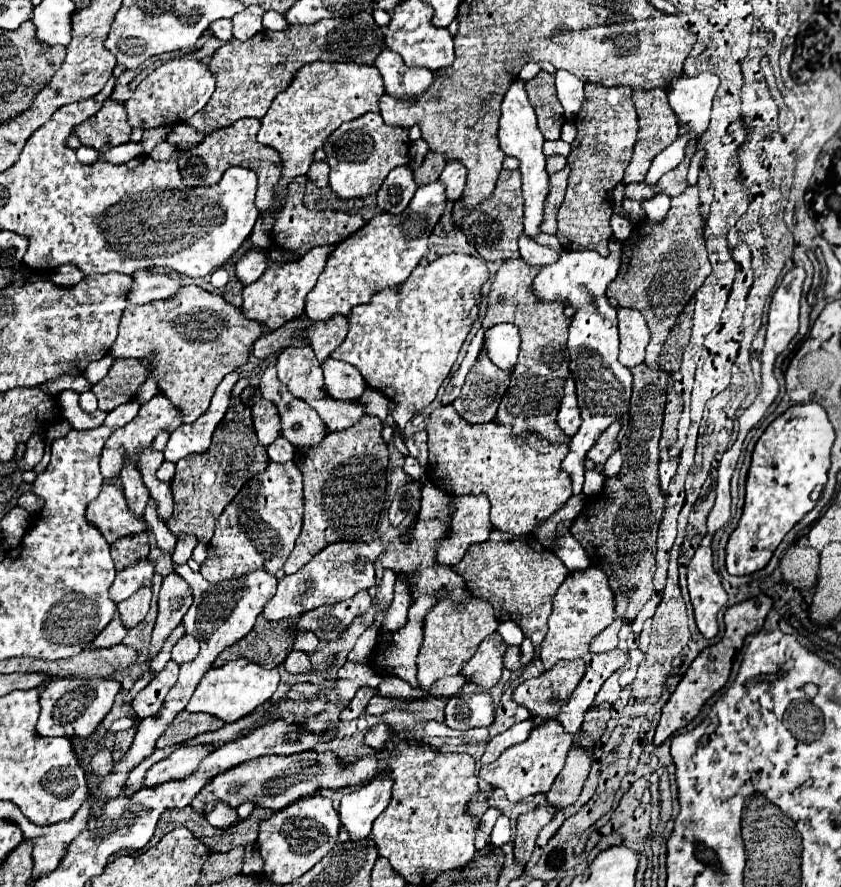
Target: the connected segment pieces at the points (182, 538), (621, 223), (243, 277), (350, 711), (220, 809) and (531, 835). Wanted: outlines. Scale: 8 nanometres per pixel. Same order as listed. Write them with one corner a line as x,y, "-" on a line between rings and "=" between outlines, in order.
183,533
183,535
179,535
177,539
179,539
179,541
177,541
177,545
175,545
175,551
171,553
171,559
173,559
175,565
183,565
183,563
187,563
187,561
191,559
191,551
193,551
193,547
195,547
195,543
197,543
197,537
=
616,213
612,214
610,224
613,229
613,236
621,242
629,238
634,227
627,218
=
247,251
245,257
236,263
236,277
243,283
249,285
253,281
257,281
261,277
261,273
265,271
265,257
257,251
=
361,687
361,689
355,693
351,705
341,711
341,721
353,721
353,719
357,719
357,717
363,713
365,705
369,703
369,699
371,699
373,695
375,695
375,689
371,689
371,687
=
215,801
215,809
207,815
207,821
215,827
231,827
239,821
235,809
231,809
231,805
223,805
223,801
=
541,805
535,807
533,811
519,815
517,819
517,831
515,831
515,863
517,865
525,865
533,853
535,847
535,839
539,835
539,831
553,819
555,809
549,805

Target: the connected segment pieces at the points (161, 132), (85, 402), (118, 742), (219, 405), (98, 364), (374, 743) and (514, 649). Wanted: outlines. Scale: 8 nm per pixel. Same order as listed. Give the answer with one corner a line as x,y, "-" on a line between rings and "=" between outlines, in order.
162,125
161,127
145,129
145,131
143,131
143,139
141,139
143,153
145,153
145,155
150,155
157,144
165,141
171,127
173,127
173,125
=
85,391
85,393
79,395
79,405
81,405
83,411
91,413
91,411
97,409
97,397
95,397
91,391
=
137,725
127,729
127,731
119,731
115,733
115,745
113,745
113,761
119,761
119,757
123,757
123,753
131,747
131,741
133,741
133,735
137,731
=
231,371
229,375
225,375
225,379
219,383
217,391
215,391
215,409
231,409
233,405
233,387
239,381
239,371
=
108,353
105,355
105,357
103,357
103,359
90,363
85,370
84,377
87,379
87,381
89,381
89,383
94,385
103,379
105,375
107,375
114,361
115,358
=
377,723
375,727
371,727
365,735
365,743
373,749
381,749
385,745
385,741
391,737
391,729
385,723
=
509,645
505,651
505,657
503,657
503,663
505,663
505,669
509,669
509,671
523,669
525,665
521,663
521,649
517,645

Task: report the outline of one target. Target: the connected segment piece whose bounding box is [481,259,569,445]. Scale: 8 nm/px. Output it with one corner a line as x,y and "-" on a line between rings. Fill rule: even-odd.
523,259
503,261
493,277
491,291
487,295
487,311
481,319
481,325
513,323
519,329
521,337
519,359
511,371
511,385
507,393
501,397
499,409
495,413
495,423
509,425
515,435
535,433
537,437
553,445
561,445
569,441
569,437
555,425
555,417
563,397
563,383
569,373
567,357
569,317
565,317
563,305
543,303
533,295
531,281
537,275
537,271
539,267
529,267
-
501,297
505,297
505,303
501,303

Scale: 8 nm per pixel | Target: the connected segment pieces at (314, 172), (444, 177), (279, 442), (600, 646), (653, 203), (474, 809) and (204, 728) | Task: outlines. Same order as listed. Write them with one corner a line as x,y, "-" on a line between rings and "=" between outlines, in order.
327,161
313,163
307,171
307,179
313,181
317,187
327,187
329,185
329,165
327,165
=
457,161
447,163
447,167
439,175
439,183
445,187
447,201
459,199
459,195
463,193
463,187
465,187
465,177
467,177
467,169
463,165
459,165
=
277,437
269,447
267,447
267,455
269,455
269,459
271,461
277,461
277,463
285,463
285,461
289,461
289,459
293,459
293,455
295,455
295,449
293,449
293,445
285,439
285,437
=
610,625
593,639
589,650
592,653
603,653
617,647
619,638
618,632
622,625
=
655,195
653,199
647,199
641,203
645,213
647,213
647,219
649,221
663,221
663,217
667,215
667,209
669,209
669,197
667,195
=
481,791
473,801
471,801
471,811
469,813
477,813
479,817
483,815
483,811
489,807
489,803
487,803
487,799
489,799
489,793
487,791
=
181,711
175,721
167,727
167,731
159,737
157,747
167,747
175,743
185,743
187,739
193,739
201,733
211,733
221,729
225,723
217,717
211,717
209,713
187,713

